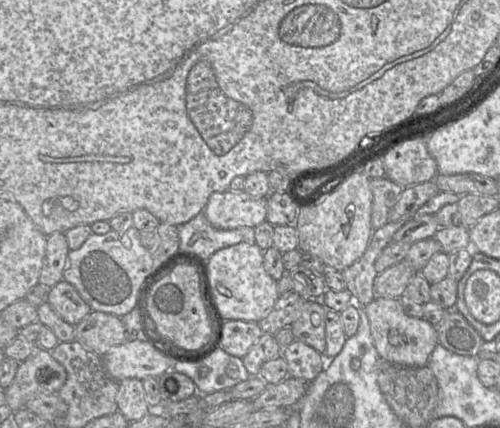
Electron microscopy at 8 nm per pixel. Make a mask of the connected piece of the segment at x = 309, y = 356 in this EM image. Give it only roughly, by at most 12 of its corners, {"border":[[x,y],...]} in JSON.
{"border":[[294,340],[282,351],[288,377],[312,382],[321,354]]}

